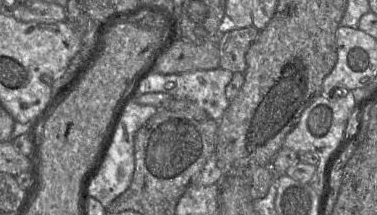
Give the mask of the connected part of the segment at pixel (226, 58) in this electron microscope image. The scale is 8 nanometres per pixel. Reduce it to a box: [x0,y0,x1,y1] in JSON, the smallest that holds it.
[218,26,259,73]

